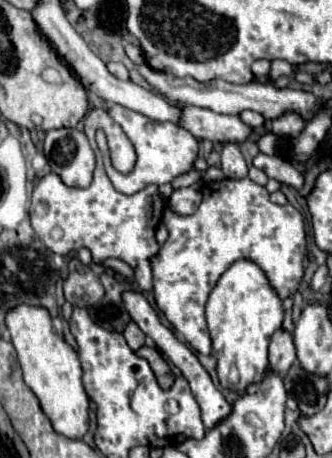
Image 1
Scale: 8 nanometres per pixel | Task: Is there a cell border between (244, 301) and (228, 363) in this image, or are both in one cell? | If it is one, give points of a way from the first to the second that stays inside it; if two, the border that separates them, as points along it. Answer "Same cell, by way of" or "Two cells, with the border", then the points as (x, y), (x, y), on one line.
Same cell, by way of (229, 358)

